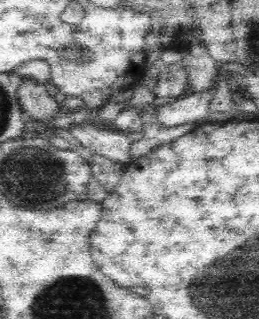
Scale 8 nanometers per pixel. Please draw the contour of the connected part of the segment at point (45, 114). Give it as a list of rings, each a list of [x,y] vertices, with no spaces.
[[[23,78],[17,84],[17,98],[25,119],[45,122],[60,114],[59,98],[48,96],[45,85],[30,78]]]

